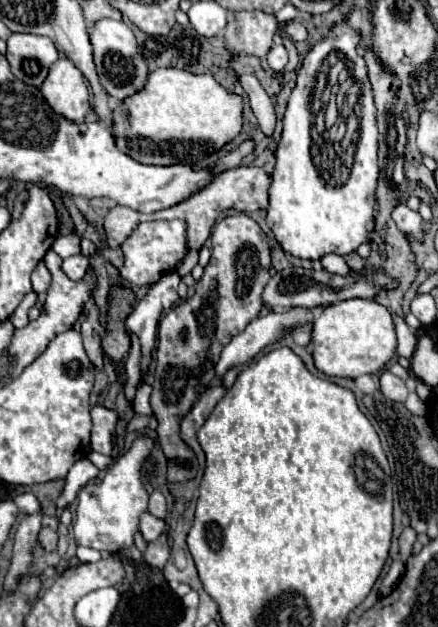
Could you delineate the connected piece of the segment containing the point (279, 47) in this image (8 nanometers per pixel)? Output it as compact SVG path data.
M283 43L273 45L271 51L269 51L269 57L267 57L267 59L269 59L271 69L275 69L275 71L283 71L285 65L287 65L287 49L283 47Z

